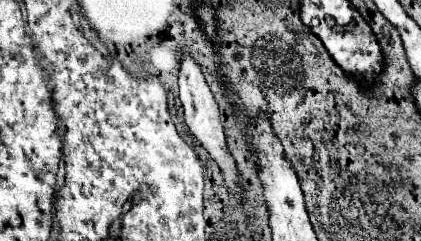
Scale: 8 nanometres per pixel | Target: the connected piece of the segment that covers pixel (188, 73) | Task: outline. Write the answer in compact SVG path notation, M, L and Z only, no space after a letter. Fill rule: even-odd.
M182 49L182 59L180 59L180 75L178 75L178 87L180 87L180 101L182 101L182 107L184 107L184 121L188 125L188 129L192 131L192 135L202 143L202 147L212 155L212 159L220 165L222 169L222 175L226 179L226 185L230 187L232 193L238 195L238 175L236 175L236 165L234 165L234 159L230 157L228 149L226 149L226 135L224 135L224 129L220 125L220 111L218 111L218 105L212 97L212 91L210 87L206 85L204 81L204 75L202 75L202 69L200 65L192 59L192 55Z

